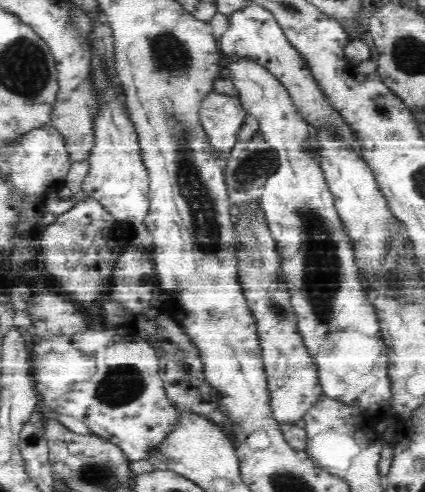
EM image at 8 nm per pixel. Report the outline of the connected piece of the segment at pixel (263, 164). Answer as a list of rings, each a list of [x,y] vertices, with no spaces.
[[[256,135],[248,140],[238,140],[231,148],[223,167],[227,188],[248,192],[248,190],[254,190],[254,188],[258,190],[263,187],[265,182],[278,170],[279,156],[277,150],[266,142],[264,137]]]

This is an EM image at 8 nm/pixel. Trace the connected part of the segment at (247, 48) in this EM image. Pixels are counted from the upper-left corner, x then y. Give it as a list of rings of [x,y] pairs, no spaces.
[[[256,3],[248,8],[231,14],[231,23],[227,31],[219,40],[219,50],[230,59],[248,58],[262,63],[278,80],[287,88],[298,114],[308,123],[313,130],[324,132],[338,141],[342,141],[350,151],[361,157],[361,146],[358,144],[357,130],[345,121],[326,96],[325,90],[313,75],[309,62],[305,56],[290,43],[285,30],[278,24],[274,13]]]

